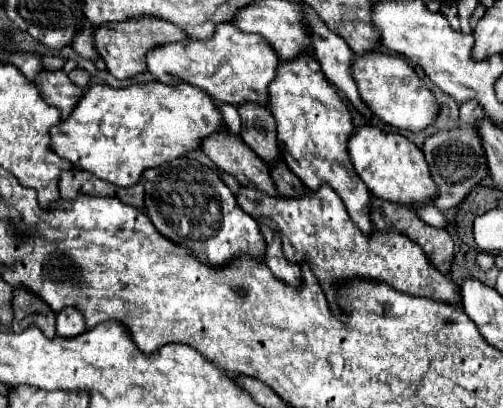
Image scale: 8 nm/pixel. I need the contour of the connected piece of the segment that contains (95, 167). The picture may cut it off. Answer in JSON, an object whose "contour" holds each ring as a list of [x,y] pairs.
{"contour":[[[151,81],[145,85],[131,85],[125,89],[113,89],[109,85],[93,85],[85,91],[71,117],[59,123],[51,131],[53,151],[75,163],[77,169],[89,171],[99,179],[115,183],[117,187],[131,187],[137,183],[145,169],[153,169],[165,165],[189,151],[201,147],[201,141],[225,127],[225,119],[213,99],[201,91],[199,87],[189,87],[187,83],[179,83],[177,87],[169,87],[159,81]]]}

